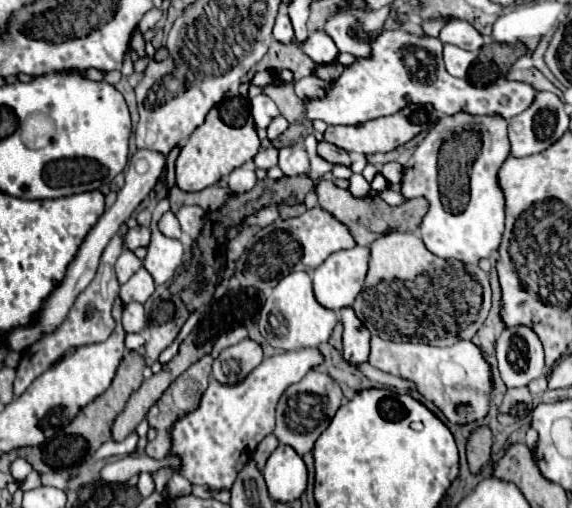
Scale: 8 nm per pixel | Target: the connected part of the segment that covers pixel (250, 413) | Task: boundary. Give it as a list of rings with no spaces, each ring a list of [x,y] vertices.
[[[300,348],[264,358],[240,384],[222,386],[212,380],[200,406],[172,426],[172,450],[182,458],[180,472],[192,484],[208,484],[214,490],[230,488],[236,472],[250,460],[260,440],[274,430],[274,408],[282,392],[322,362],[324,356],[318,348]]]

